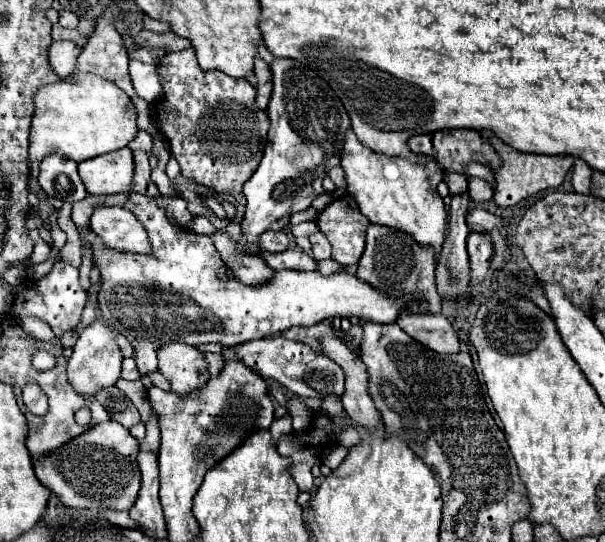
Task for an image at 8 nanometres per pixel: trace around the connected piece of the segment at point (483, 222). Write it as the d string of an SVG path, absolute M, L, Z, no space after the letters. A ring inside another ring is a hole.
M475 208L475 210L469 210L469 212L467 212L467 226L469 226L469 230L477 230L477 228L491 230L491 228L501 226L501 224L505 224L505 220L493 216L493 214L487 212L487 210Z

